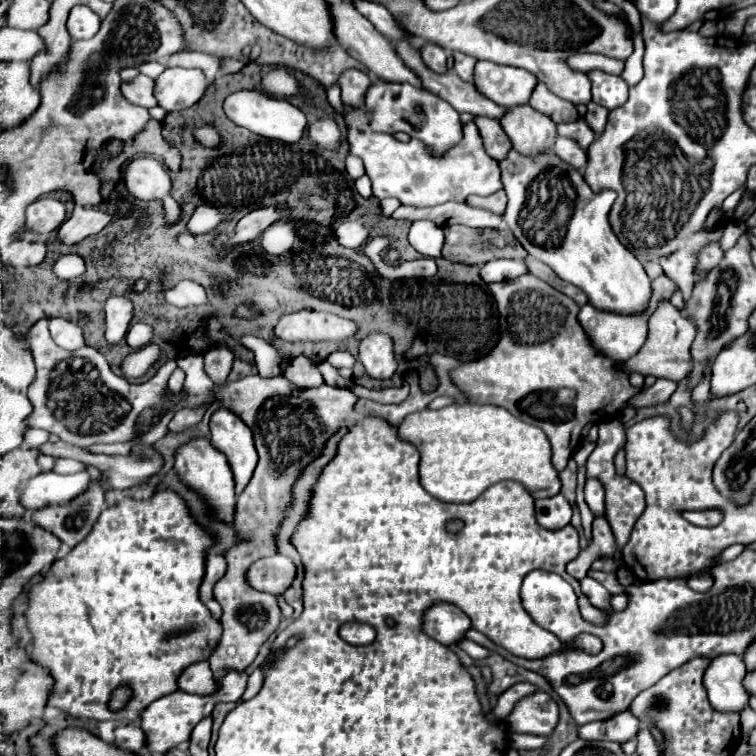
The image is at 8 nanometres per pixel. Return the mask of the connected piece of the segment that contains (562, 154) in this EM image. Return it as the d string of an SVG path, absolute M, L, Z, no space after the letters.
M559 138L557 144L555 144L555 154L565 162L565 164L571 164L573 168L579 168L583 170L585 164L587 164L587 154L585 150L581 150L577 146L577 142L569 140L569 138Z

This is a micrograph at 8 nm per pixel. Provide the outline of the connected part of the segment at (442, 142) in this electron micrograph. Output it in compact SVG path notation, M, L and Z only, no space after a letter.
M375 80L369 88L365 96L365 108L355 110L345 106L345 122L347 126L351 124L369 132L407 132L411 138L423 140L433 156L449 152L463 134L459 112L433 92L425 88L413 88L411 84L389 84L381 80Z

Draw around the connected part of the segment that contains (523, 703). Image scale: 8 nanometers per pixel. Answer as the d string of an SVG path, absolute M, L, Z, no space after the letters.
M533 692L523 696L507 718L507 728L521 734L551 736L559 718L555 700L545 692Z

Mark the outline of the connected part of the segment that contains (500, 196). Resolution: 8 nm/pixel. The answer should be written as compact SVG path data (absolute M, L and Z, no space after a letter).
M503 190L487 196L487 198L481 198L481 196L469 196L467 198L467 204L471 206L479 206L479 208L485 208L485 210L491 210L491 212L497 212L497 214L503 214L505 212L505 204L507 204L507 196Z

